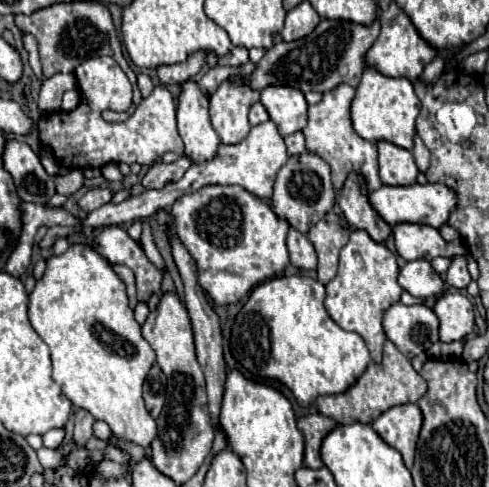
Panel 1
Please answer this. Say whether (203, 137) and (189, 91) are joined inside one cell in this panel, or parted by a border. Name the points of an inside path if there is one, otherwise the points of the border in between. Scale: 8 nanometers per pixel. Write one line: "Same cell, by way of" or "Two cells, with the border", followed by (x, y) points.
Same cell, by way of (194, 111)

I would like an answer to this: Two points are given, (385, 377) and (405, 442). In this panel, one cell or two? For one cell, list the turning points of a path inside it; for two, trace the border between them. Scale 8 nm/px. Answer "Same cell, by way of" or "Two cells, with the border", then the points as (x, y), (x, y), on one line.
Two cells, with the border (372, 424), (372, 421), (375, 421), (390, 407), (408, 403), (417, 404)

